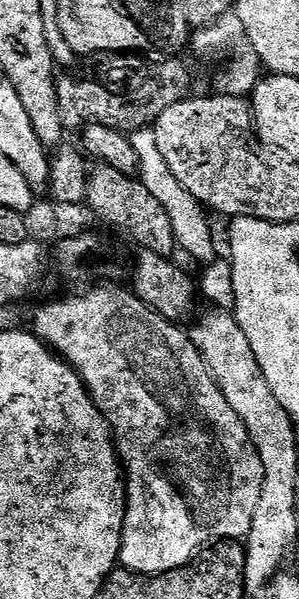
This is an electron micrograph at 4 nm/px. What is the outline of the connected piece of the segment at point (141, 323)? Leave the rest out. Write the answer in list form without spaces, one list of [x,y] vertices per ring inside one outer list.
[[[99,284],[94,288],[84,289],[87,290],[84,294],[75,294],[72,298],[63,298],[60,302],[51,302],[48,306],[41,307],[35,314],[33,332],[78,372],[97,408],[111,426],[115,448],[119,452],[119,460],[127,484],[127,515],[123,525],[123,544],[119,549],[119,562],[122,569],[140,576],[164,574],[175,570],[178,566],[187,566],[190,562],[196,561],[201,552],[206,551],[212,544],[219,544],[224,540],[246,539],[253,524],[253,512],[257,512],[257,500],[261,500],[261,484],[265,476],[265,468],[261,468],[261,456],[257,456],[257,448],[253,448],[253,440],[241,416],[237,416],[237,412],[229,408],[229,400],[225,400],[217,380],[211,375],[211,369],[207,367],[203,353],[191,342],[190,333],[186,329],[182,330],[184,328],[182,325],[162,318],[130,289],[118,290],[115,286],[118,285]]]

